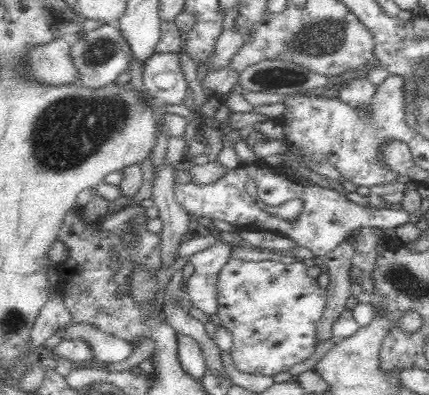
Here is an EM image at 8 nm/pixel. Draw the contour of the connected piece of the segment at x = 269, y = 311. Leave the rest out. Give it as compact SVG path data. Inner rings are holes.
M231 258L220 271L216 291L216 314L222 325L231 332L233 345L227 353L231 355L233 368L241 373L277 377L305 361L313 353L315 324L321 319L326 304L326 290L317 284L316 279L307 276L301 259L293 263L279 260L246 261Z

